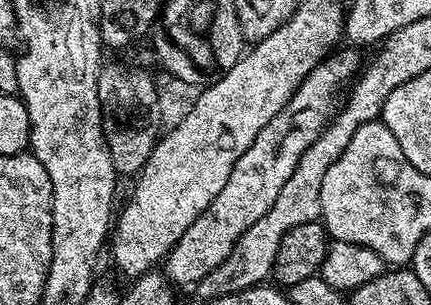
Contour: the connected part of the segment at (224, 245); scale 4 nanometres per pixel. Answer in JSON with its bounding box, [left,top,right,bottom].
[164,47,359,286]

